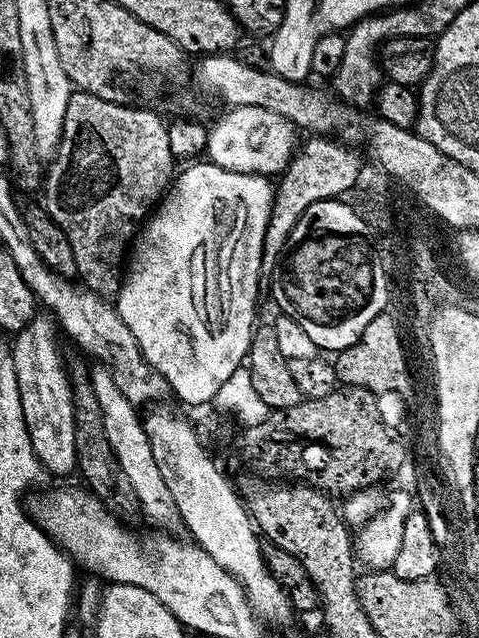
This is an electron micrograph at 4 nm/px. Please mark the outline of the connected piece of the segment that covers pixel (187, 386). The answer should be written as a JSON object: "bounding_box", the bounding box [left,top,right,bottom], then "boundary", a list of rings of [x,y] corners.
{"bounding_box":[115,161,275,404],"boundary":[[[197,161],[186,167],[189,168],[182,175],[180,172],[172,180],[171,190],[157,204],[147,222],[140,228],[139,234],[134,238],[131,250],[127,255],[127,266],[123,272],[121,288],[115,300],[115,308],[124,324],[131,329],[132,336],[138,341],[142,357],[153,370],[165,378],[170,392],[174,391],[185,403],[212,404],[216,400],[219,389],[223,389],[223,381],[227,381],[227,377],[230,377],[231,373],[246,362],[249,346],[253,340],[255,330],[253,314],[257,311],[257,286],[263,282],[261,274],[263,237],[267,233],[267,221],[271,217],[275,187],[266,176],[228,171],[208,161]]]}

